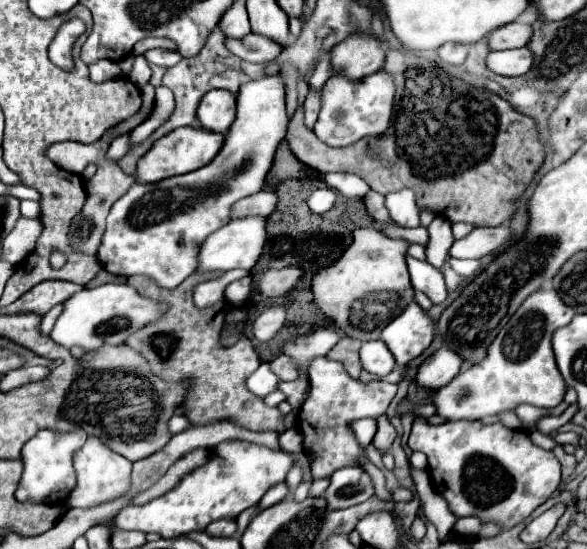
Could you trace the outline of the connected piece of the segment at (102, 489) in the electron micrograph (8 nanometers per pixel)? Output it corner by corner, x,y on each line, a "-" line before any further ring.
89,435
85,445
79,451
75,451
73,467
77,473
77,485
71,491
71,495
67,497
69,507
89,509
89,507
95,507
99,503
107,503
107,501
113,501
117,497
123,497
129,491
133,463
127,461
123,455
105,447
105,443
101,439
97,439
95,435

